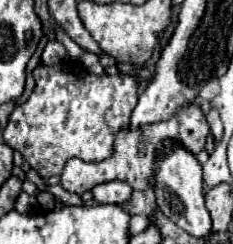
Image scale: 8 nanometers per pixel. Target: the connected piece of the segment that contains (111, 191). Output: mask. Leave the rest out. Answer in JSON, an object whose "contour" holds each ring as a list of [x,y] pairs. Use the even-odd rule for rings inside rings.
{"contour":[[[120,180],[104,182],[104,184],[98,184],[92,188],[92,196],[100,204],[108,204],[108,202],[110,204],[122,204],[130,198],[130,194],[132,194],[132,188]]]}

